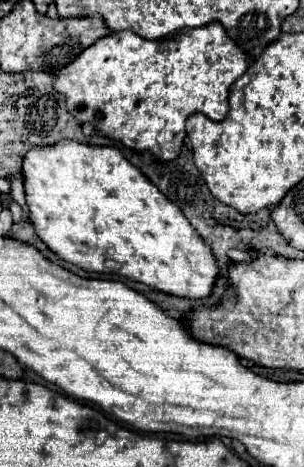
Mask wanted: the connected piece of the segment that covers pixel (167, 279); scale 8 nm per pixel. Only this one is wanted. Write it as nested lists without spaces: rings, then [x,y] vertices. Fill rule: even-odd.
[[[64,139],[54,145],[36,145],[22,161],[22,175],[26,205],[36,235],[60,259],[96,273],[104,273],[104,261],[114,259],[120,263],[120,275],[146,283],[152,289],[190,299],[210,295],[218,275],[212,251],[202,243],[184,213],[166,199],[160,189],[152,185],[116,147],[92,147],[72,139]]]

